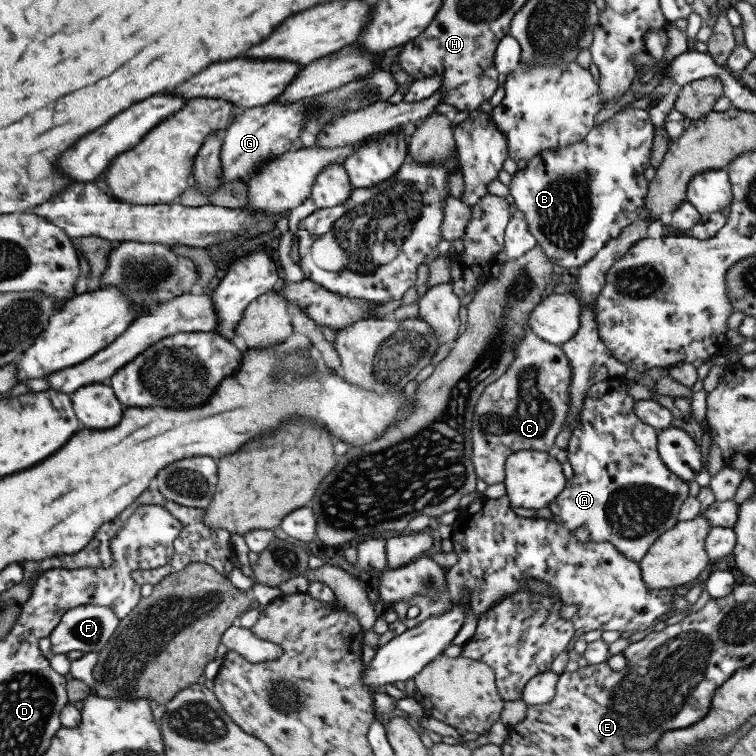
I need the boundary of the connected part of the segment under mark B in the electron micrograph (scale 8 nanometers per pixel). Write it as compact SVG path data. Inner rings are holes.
M625 107L612 116L612 118L604 121L604 126L600 124L594 127L592 132L589 132L582 141L573 143L572 145L566 145L565 147L559 147L558 150L542 150L540 154L534 155L534 158L529 159L524 168L519 168L512 175L509 189L510 194L514 197L513 203L520 212L524 213L530 234L534 235L537 244L543 248L544 254L546 254L554 265L562 267L566 271L570 268L579 268L585 265L600 249L605 247L608 241L616 239L622 232L622 229L632 224L639 216L644 215L646 212L645 196L648 192L649 182L646 180L643 173L648 166L650 166L650 153L652 152L654 131L655 127L652 121L650 121L648 109Z

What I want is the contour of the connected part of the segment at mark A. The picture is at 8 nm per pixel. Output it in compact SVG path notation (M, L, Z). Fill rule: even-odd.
M617 375L614 378L597 382L587 390L581 414L577 420L577 424L574 424L566 449L566 452L568 452L568 462L570 462L573 468L574 476L567 480L566 487L562 490L562 494L560 494L560 496L558 496L558 498L547 507L554 515L554 523L564 527L564 529L571 530L573 533L577 528L587 528L590 532L590 541L610 542L610 545L614 545L614 548L624 554L624 556L630 559L630 561L638 562L649 552L650 546L654 544L654 541L661 534L664 534L666 530L670 530L680 522L677 518L678 512L680 511L682 504L690 497L690 494L689 482L682 480L671 470L668 470L664 462L662 462L662 459L659 457L657 449L658 428L642 422L642 420L633 413L633 408L638 400L634 400L631 396L628 396L628 389L634 384L637 384L637 382L634 379L630 379L627 375Z

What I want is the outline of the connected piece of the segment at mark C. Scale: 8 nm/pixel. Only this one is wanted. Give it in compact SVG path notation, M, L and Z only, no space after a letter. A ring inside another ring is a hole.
M526 329L515 346L514 360L509 364L509 368L501 377L488 384L478 402L475 402L471 428L472 462L478 479L487 485L504 483L505 462L510 454L519 450L549 451L554 443L559 442L560 432L565 426L570 410L571 380L573 380L572 369L562 347L542 340L533 333L532 329Z

